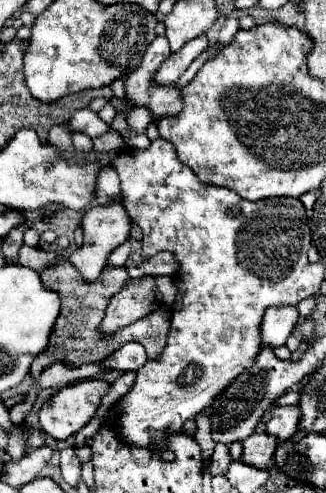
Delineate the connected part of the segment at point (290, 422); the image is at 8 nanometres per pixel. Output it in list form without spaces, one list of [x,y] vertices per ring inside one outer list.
[[[288,405],[288,407],[276,407],[272,409],[272,415],[266,423],[266,433],[286,441],[298,431],[298,421],[300,421],[302,409],[300,405]]]

